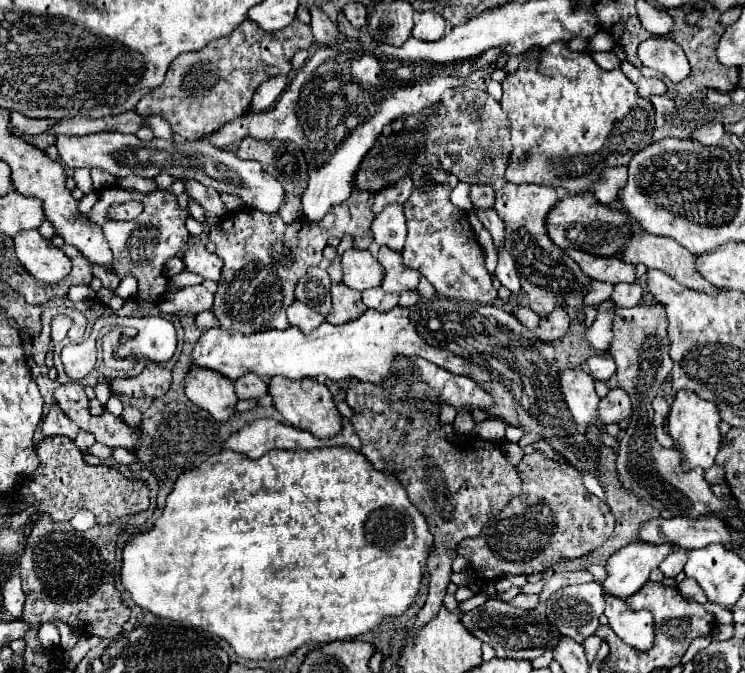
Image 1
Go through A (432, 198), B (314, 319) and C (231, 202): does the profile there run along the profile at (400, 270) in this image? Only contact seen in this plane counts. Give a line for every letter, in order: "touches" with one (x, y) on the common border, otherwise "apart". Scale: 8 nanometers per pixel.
A: touches (407, 266)
B: apart
C: apart

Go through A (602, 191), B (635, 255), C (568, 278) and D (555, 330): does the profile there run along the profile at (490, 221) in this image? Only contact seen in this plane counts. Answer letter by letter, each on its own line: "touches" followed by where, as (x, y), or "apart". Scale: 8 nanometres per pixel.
A: apart
B: apart
C: touches (504, 225)
D: apart

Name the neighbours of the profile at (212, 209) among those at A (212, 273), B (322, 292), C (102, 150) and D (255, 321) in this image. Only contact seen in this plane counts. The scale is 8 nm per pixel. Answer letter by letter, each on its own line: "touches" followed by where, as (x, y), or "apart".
A: apart
B: apart
C: touches (202, 184)
D: touches (218, 221)

